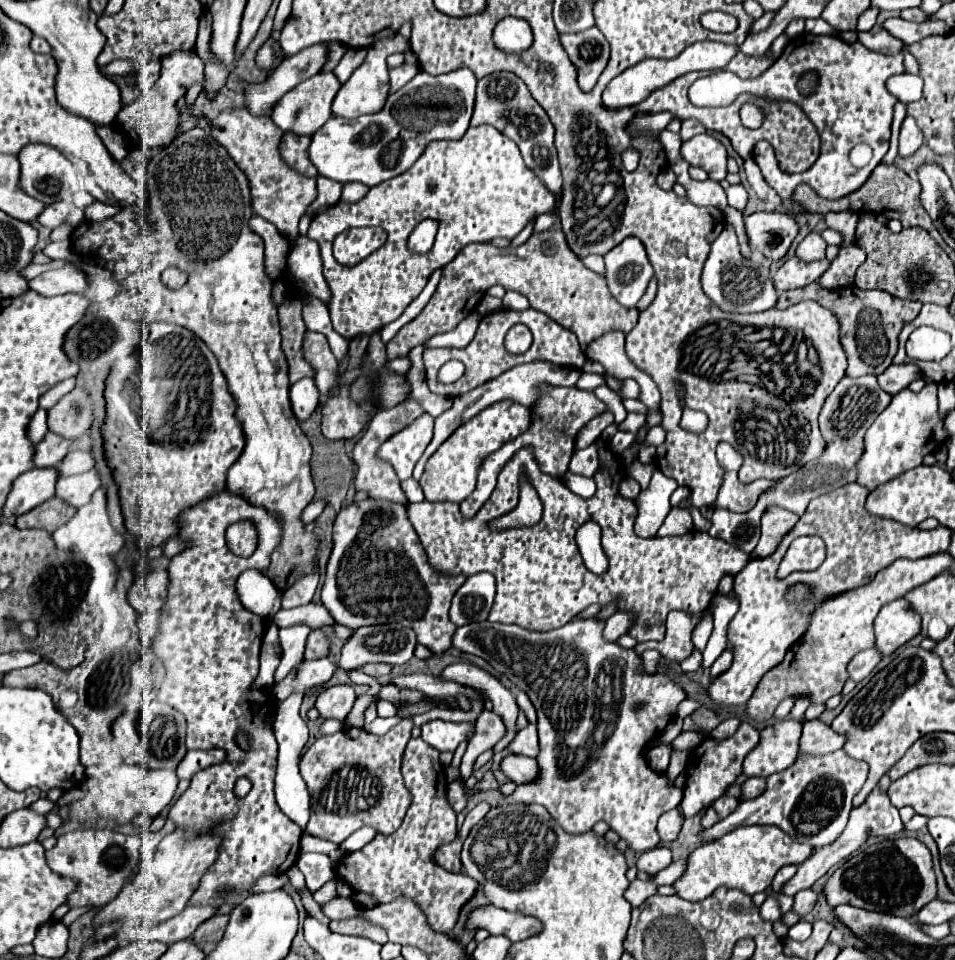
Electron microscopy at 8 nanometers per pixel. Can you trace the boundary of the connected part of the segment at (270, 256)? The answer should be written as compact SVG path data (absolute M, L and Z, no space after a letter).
M261 216L251 218L251 230L257 232L265 240L265 270L271 280L279 278L285 272L285 258L289 252L289 242L279 234L279 230L269 224L267 220L261 220Z

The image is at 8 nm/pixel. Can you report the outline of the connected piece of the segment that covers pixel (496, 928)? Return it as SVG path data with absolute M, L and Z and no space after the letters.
M489 904L489 906L481 906L469 912L465 920L465 930L475 932L477 928L485 928L493 936L501 934L509 938L511 942L517 942L517 940L537 934L541 930L541 922L531 916L513 914L513 912L507 912Z

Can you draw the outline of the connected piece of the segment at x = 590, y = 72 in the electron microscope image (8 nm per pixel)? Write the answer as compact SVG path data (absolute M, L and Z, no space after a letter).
M589 28L579 34L563 34L561 44L577 68L579 88L589 92L609 60L609 44L605 36L597 28Z

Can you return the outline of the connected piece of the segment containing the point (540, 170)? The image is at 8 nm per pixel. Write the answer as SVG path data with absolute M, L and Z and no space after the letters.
M493 72L477 82L477 100L471 126L479 124L491 124L501 134L511 138L519 146L525 164L539 176L539 180L543 180L549 192L555 196L561 194L561 170L553 146L553 134L555 134L553 124L547 112L529 94L525 82L519 80L519 76L515 76L513 72Z

